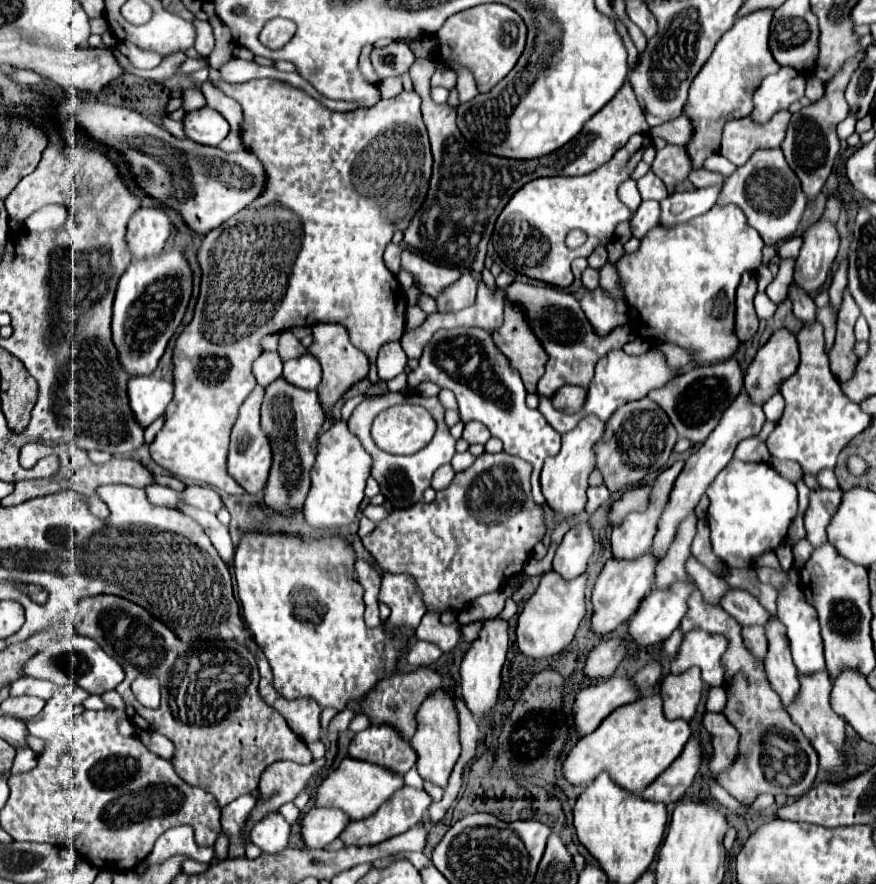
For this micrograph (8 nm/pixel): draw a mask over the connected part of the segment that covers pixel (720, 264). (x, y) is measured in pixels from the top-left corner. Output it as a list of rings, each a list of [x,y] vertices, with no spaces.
[[[729,203],[729,205],[715,205],[711,207],[705,215],[699,215],[699,217],[693,217],[691,221],[687,221],[685,225],[675,225],[675,227],[655,227],[651,229],[651,233],[647,233],[643,239],[641,239],[641,245],[635,253],[625,253],[617,263],[617,275],[619,275],[619,287],[623,287],[623,295],[625,295],[625,301],[627,301],[627,307],[629,307],[629,325],[631,329],[643,337],[643,339],[653,339],[653,337],[665,337],[665,341],[669,343],[675,343],[679,347],[685,347],[685,349],[693,349],[697,353],[697,361],[701,363],[719,363],[719,361],[725,361],[727,357],[733,357],[735,351],[739,349],[741,341],[735,337],[735,331],[733,331],[733,325],[735,325],[735,289],[739,285],[739,279],[741,279],[741,273],[745,271],[753,271],[761,265],[761,247],[763,247],[763,241],[759,237],[759,233],[755,229],[751,229],[751,225],[747,225],[745,221],[745,215],[743,211]]]

